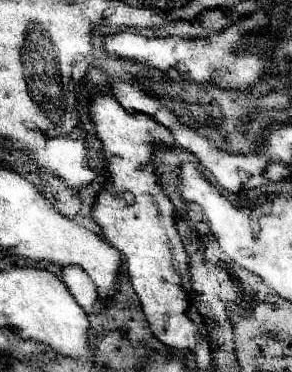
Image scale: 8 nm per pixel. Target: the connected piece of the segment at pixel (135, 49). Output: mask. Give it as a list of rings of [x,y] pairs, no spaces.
[[[118,33],[104,37],[104,49],[114,57],[128,57],[138,65],[158,69],[164,75],[178,79],[180,73],[176,67],[174,39],[162,37],[142,37],[134,33]]]

